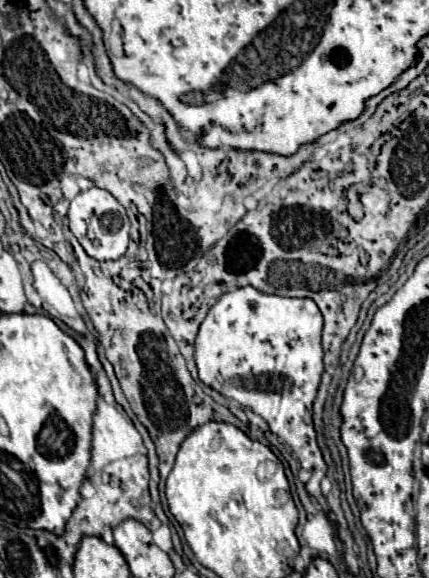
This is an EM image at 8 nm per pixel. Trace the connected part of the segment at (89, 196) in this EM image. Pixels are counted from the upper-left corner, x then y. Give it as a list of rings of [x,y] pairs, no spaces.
[[[91,187],[89,191],[79,193],[69,205],[69,227],[77,241],[83,245],[87,255],[97,261],[119,259],[127,251],[129,243],[129,217],[123,205],[105,189]]]

